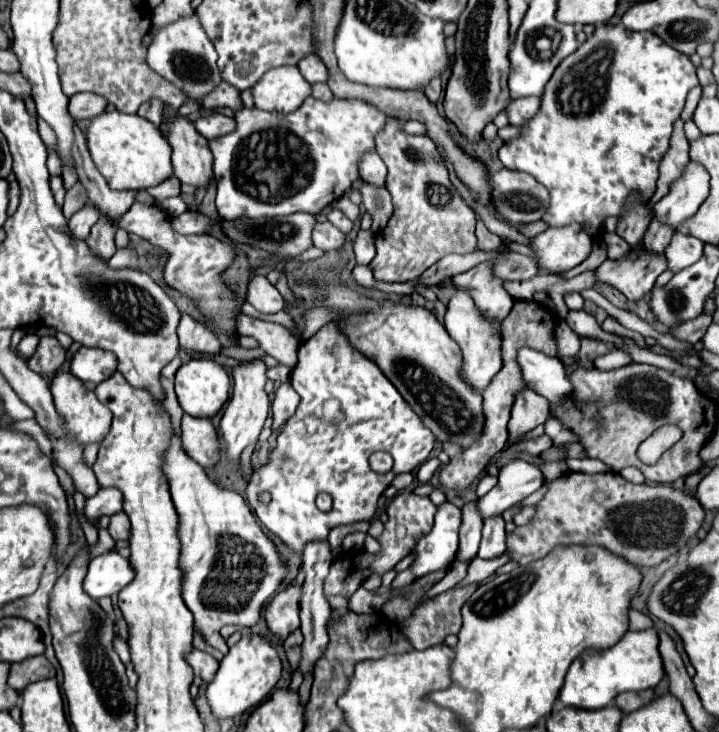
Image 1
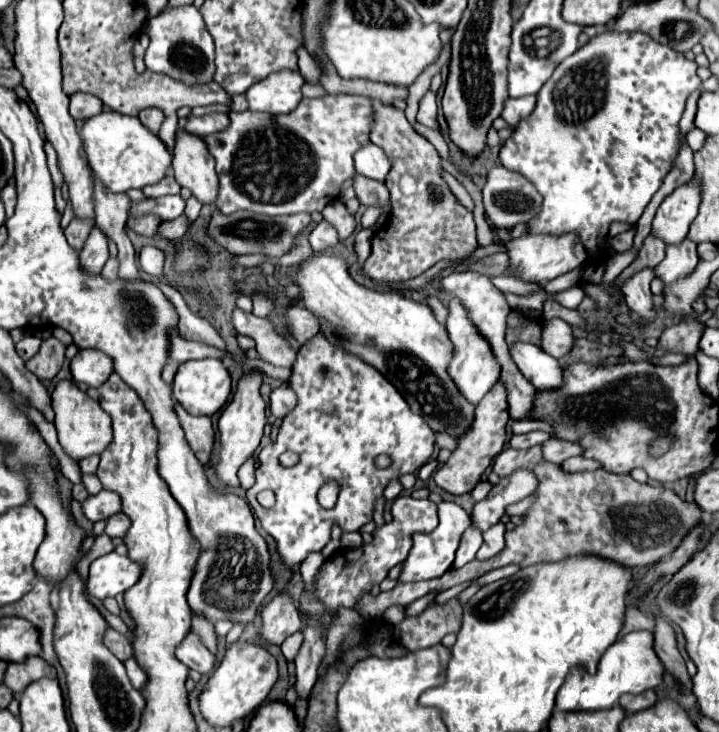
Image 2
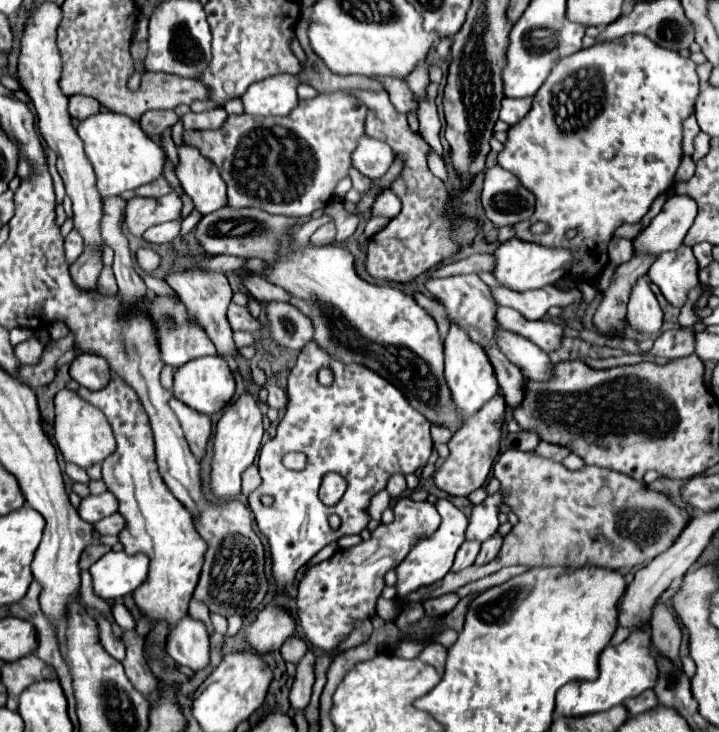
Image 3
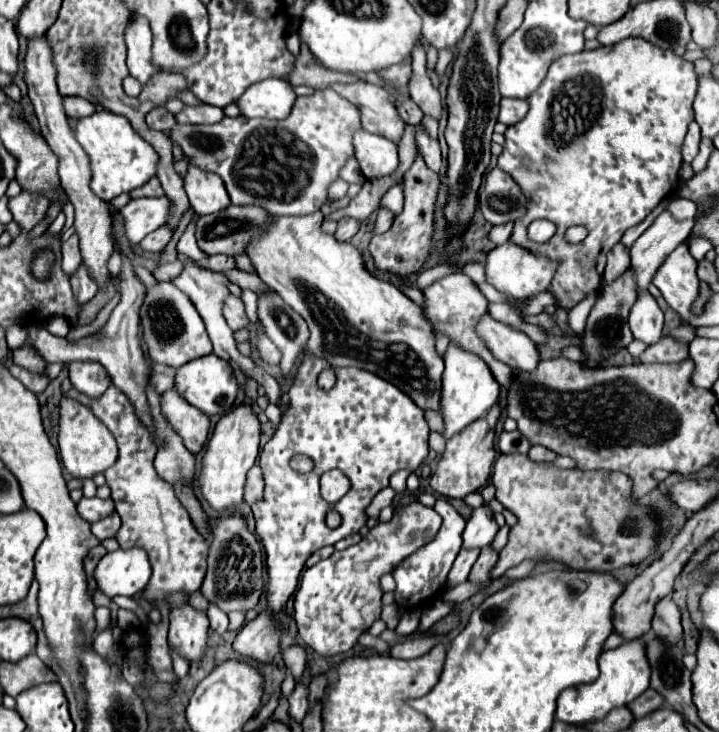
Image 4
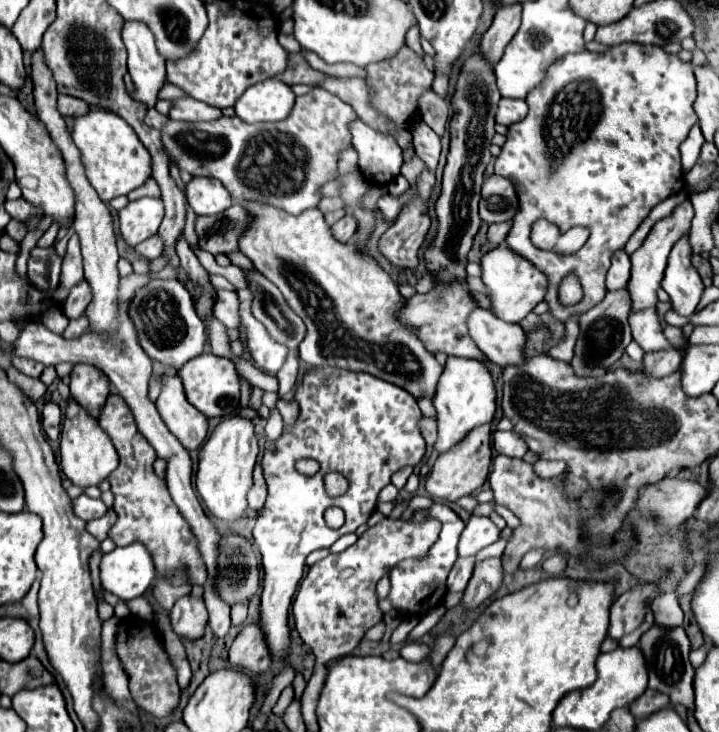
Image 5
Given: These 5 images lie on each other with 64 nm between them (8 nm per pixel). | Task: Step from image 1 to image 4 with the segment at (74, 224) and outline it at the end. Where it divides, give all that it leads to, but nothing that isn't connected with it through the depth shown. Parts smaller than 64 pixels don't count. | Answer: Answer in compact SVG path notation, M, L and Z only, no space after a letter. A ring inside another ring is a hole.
M70 236L64 244L62 244L62 270L64 274L70 278L78 268L80 268L82 260L80 260L80 248L78 248L78 236Z

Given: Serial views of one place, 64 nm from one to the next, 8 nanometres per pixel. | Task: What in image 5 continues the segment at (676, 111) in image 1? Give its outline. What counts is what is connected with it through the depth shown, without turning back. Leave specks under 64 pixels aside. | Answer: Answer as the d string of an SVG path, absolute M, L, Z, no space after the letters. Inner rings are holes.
M618 44L604 54L582 50L556 60L548 68L546 78L526 96L526 102L530 112L524 120L508 126L506 144L494 162L494 172L512 180L520 202L504 244L546 274L548 290L544 302L548 304L548 314L564 324L570 316L582 316L606 296L606 272L614 252L626 246L656 204L678 192L676 186L684 180L678 146L698 122L694 110L696 78L692 64L680 62L674 54L668 54L658 46ZM540 218L556 224L560 232L566 232L572 226L584 226L590 230L590 238L572 256L540 250L530 240L532 224ZM570 272L578 274L584 298L574 306L560 306L558 286Z

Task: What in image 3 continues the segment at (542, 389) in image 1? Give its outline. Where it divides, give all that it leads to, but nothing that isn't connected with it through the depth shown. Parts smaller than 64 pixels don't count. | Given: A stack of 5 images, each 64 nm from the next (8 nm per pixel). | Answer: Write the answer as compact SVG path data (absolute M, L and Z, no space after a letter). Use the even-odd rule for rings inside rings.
M498 330L496 344L498 344L500 352L522 370L522 374L526 378L540 380L540 376L548 376L548 372L550 372L548 354L544 350L540 350L528 338L508 332L508 330Z

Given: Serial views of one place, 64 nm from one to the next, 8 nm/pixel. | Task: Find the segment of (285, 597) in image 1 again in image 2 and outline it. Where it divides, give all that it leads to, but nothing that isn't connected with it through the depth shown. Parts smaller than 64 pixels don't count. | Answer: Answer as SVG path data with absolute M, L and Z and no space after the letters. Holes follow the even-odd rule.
M274 596L262 608L260 618L262 618L260 638L274 646L280 646L290 634L302 628L300 614L296 614L294 602L288 596Z

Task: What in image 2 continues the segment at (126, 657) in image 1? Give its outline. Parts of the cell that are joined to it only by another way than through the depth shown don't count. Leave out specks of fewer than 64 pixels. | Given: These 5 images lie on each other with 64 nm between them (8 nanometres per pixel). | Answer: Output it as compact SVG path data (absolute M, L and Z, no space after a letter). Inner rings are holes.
M112 628L106 630L106 634L104 634L104 644L106 644L106 648L122 662L132 654L132 646L128 644L128 640L126 640L122 634L118 634L116 630L112 630Z

